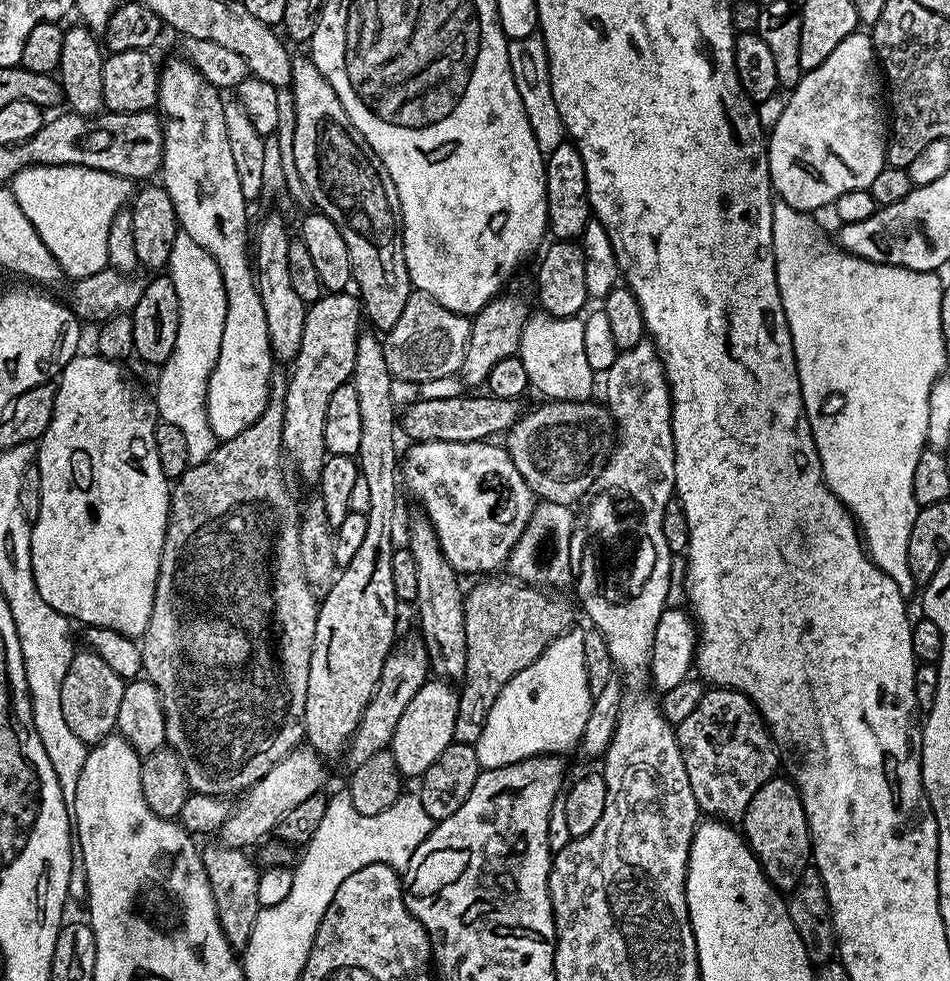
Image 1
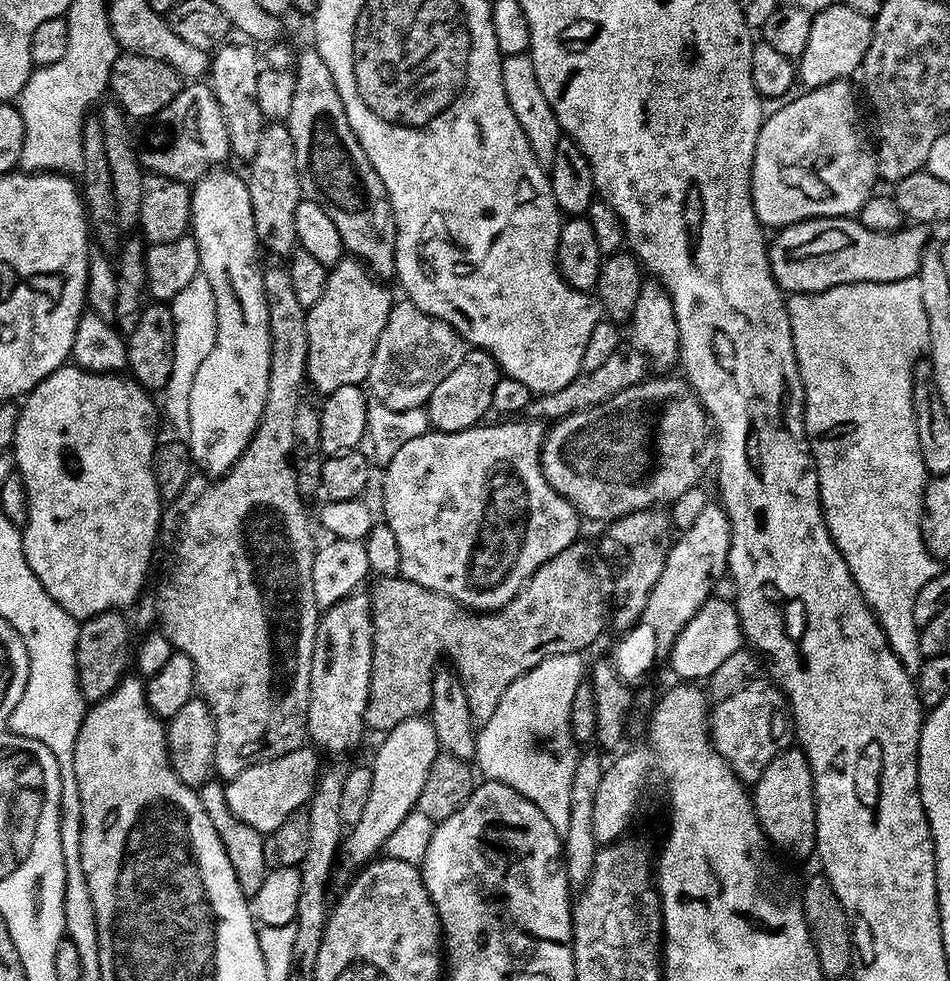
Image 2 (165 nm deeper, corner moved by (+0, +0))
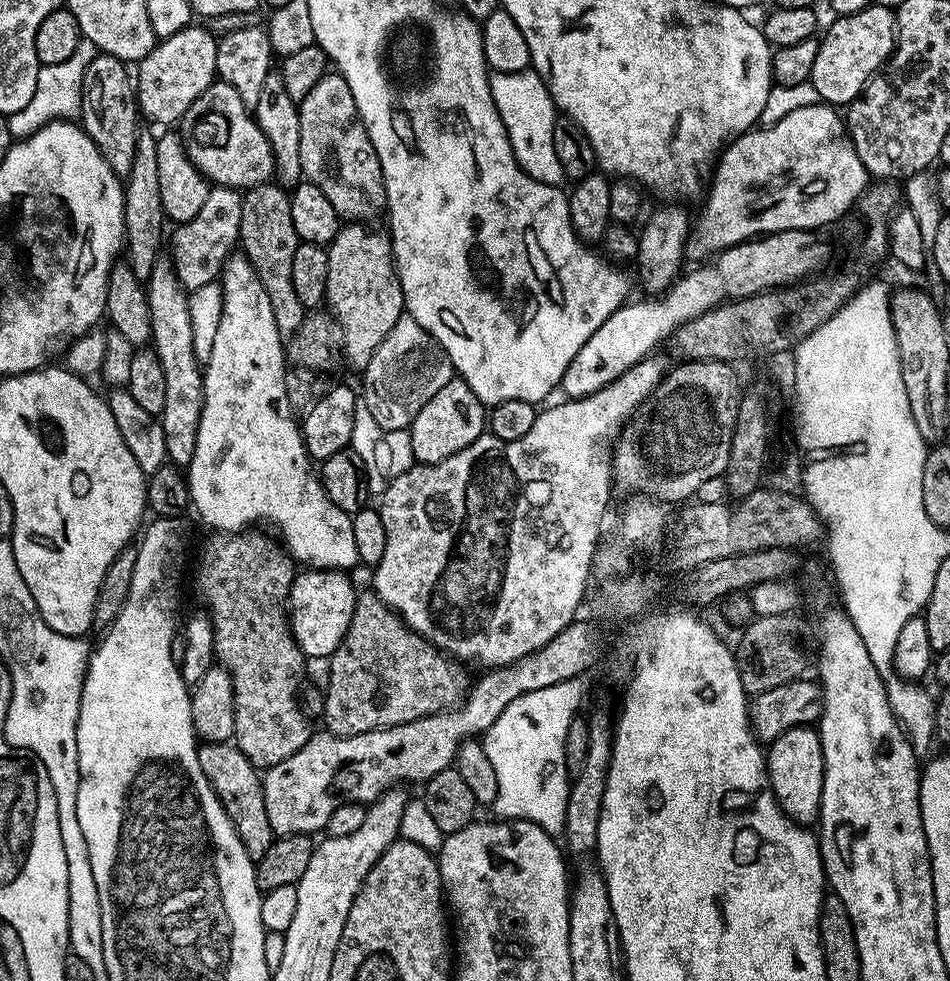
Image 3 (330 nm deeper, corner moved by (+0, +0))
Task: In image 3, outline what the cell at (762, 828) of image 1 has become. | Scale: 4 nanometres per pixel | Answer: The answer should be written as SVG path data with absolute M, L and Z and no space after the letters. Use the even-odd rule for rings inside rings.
M815 727L791 728L772 744L767 745L768 777L778 806L796 824L812 826L820 819L822 786L824 785L824 759L820 733Z

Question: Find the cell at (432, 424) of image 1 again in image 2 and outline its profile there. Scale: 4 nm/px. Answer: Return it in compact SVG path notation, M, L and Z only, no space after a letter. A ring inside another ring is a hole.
M635 346L618 347L614 350L614 354L610 354L610 358L606 358L606 362L602 362L602 366L589 372L581 370L573 380L566 382L566 386L562 386L562 390L550 390L537 395L530 402L527 415L541 422L555 422L575 412L602 406L602 402L610 402L614 394L622 394L622 390L630 390L630 386L641 384L649 372L648 359L644 357L639 348Z

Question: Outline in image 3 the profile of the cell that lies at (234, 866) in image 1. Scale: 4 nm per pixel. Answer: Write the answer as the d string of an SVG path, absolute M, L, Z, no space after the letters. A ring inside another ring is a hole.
M201 743L196 749L198 766L202 766L202 774L210 782L214 794L222 802L242 846L246 846L246 854L250 854L252 861L258 861L266 850L270 850L274 833L270 826L270 817L266 814L266 798L264 797L264 782L261 773L242 754L235 743L209 744Z

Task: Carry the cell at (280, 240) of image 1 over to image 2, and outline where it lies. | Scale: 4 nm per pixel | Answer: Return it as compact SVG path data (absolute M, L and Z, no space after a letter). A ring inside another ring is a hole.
M268 122L262 130L262 139L258 142L258 151L247 165L246 179L250 190L250 206L254 214L254 230L259 247L276 256L287 258L297 247L294 230L294 210L302 198L298 162L294 154L294 138L290 138L287 123Z

